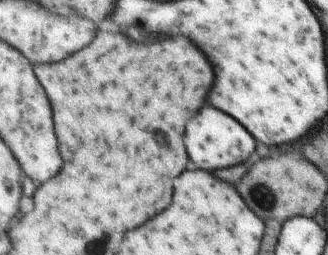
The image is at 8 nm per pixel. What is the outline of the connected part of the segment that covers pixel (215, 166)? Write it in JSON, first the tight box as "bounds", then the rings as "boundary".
{"bounds":[184,106,257,173],"boundary":[[[204,106],[196,116],[192,116],[186,122],[184,140],[186,140],[188,158],[200,170],[208,170],[212,173],[215,170],[230,168],[246,162],[254,155],[257,141],[238,120],[234,120],[229,114],[216,110],[212,106]]]}

